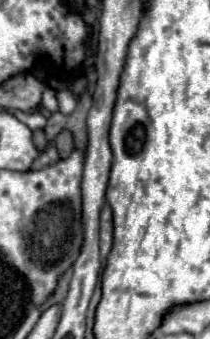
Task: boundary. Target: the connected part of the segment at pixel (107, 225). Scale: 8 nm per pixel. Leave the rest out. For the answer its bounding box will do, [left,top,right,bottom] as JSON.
[101,203,113,259]

